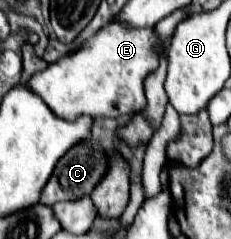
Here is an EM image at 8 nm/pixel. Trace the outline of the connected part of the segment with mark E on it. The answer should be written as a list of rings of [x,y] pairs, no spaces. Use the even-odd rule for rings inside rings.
[[[107,24],[91,40],[87,40],[77,52],[59,58],[43,72],[37,72],[27,88],[35,92],[45,104],[63,120],[77,120],[79,116],[119,118],[137,114],[145,108],[143,78],[159,66],[153,52],[153,30],[123,28],[121,24]]]

